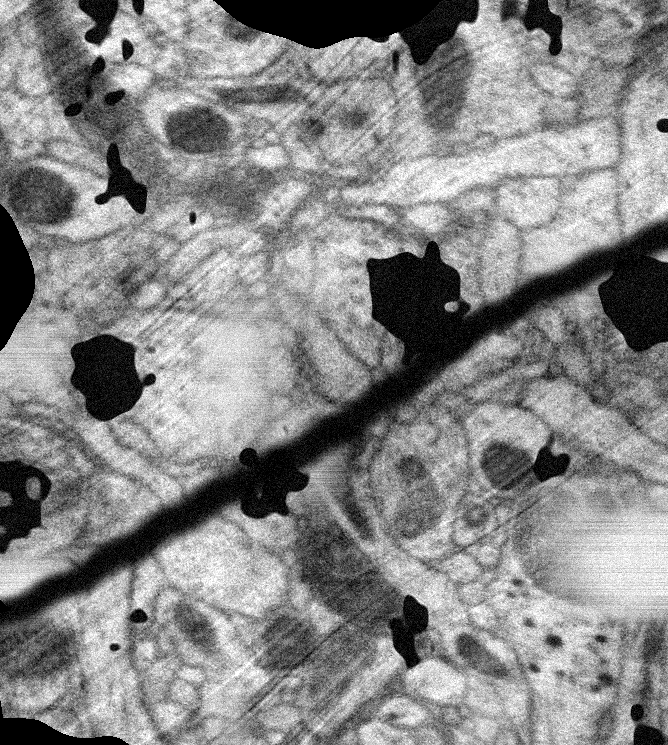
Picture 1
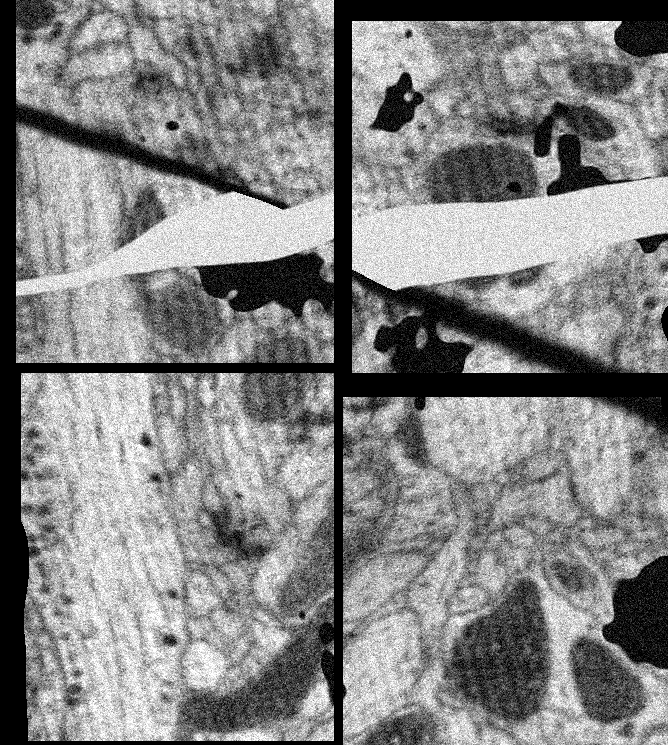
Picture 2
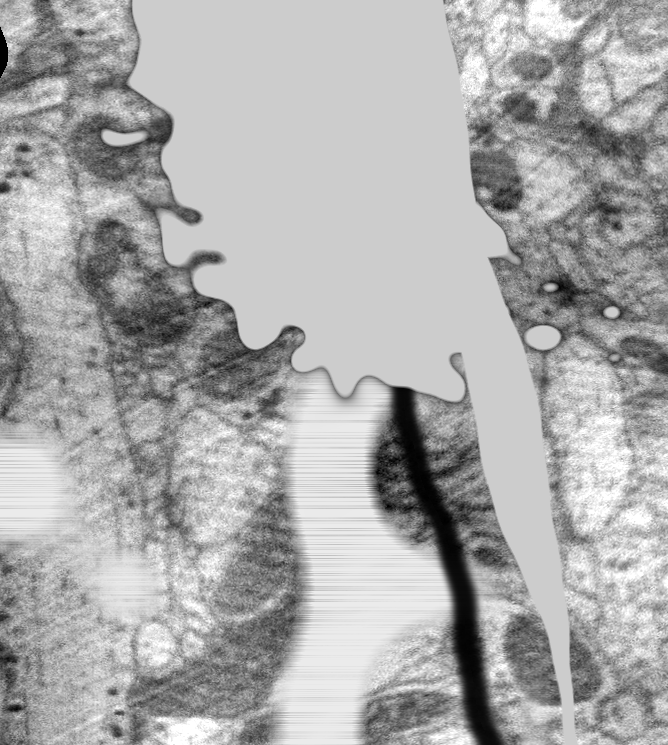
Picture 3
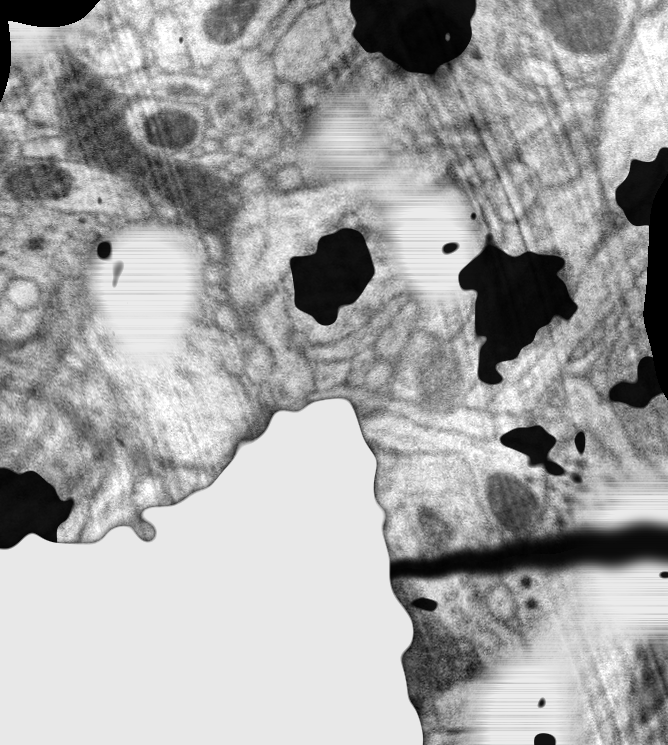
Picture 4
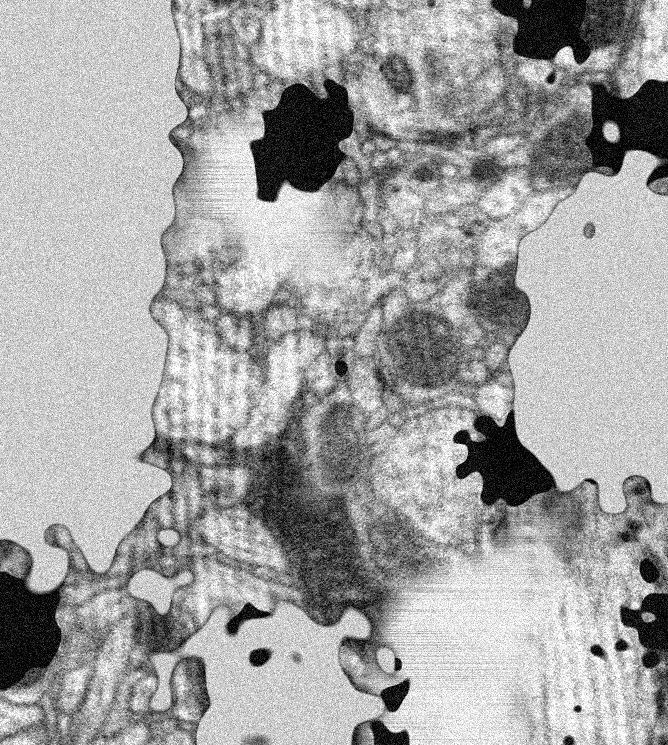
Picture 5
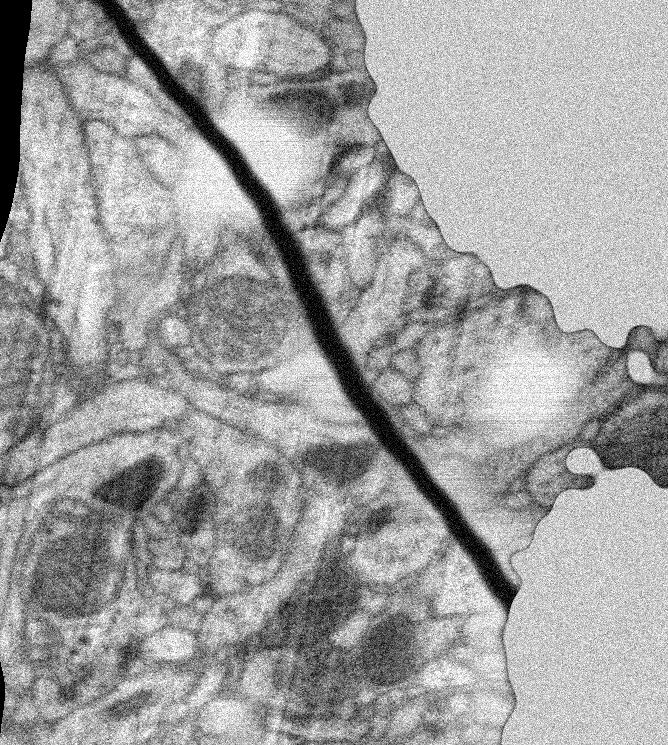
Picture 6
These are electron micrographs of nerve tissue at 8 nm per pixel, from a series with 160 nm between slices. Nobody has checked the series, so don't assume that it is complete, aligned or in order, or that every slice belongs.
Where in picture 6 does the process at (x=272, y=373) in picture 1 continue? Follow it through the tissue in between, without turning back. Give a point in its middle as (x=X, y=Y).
(x=391, y=383)

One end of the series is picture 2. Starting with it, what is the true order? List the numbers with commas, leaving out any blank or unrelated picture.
2, 3, 5, 4, 1, 6

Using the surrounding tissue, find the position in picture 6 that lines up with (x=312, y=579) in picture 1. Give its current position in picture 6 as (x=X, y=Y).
(x=356, y=598)

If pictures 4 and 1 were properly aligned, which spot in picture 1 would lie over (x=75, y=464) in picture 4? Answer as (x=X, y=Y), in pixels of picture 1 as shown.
(x=74, y=479)

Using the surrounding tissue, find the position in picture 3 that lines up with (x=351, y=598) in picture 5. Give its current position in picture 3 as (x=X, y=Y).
(x=292, y=616)

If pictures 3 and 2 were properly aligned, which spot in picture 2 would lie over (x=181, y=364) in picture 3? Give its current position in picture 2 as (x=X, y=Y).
(x=215, y=382)

